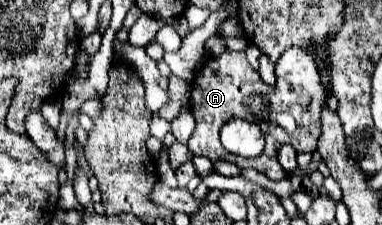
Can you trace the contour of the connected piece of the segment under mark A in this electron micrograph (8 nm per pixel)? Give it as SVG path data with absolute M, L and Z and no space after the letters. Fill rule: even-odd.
M301 47L287 49L275 65L277 83L275 87L269 87L249 65L243 51L227 49L219 57L209 57L205 67L197 73L191 89L191 107L197 127L191 139L187 141L187 147L193 151L193 155L205 155L211 161L225 159L241 169L253 167L273 181L287 179L285 171L279 167L277 161L277 147L289 143L295 147L295 151L315 151L317 141L321 137L321 111L325 107L325 87L321 83L315 61L311 59L313 57L307 55L307 51L303 51ZM231 117L241 117L261 127L265 137L265 149L261 151L261 155L245 159L229 153L225 147L219 145L219 129Z

